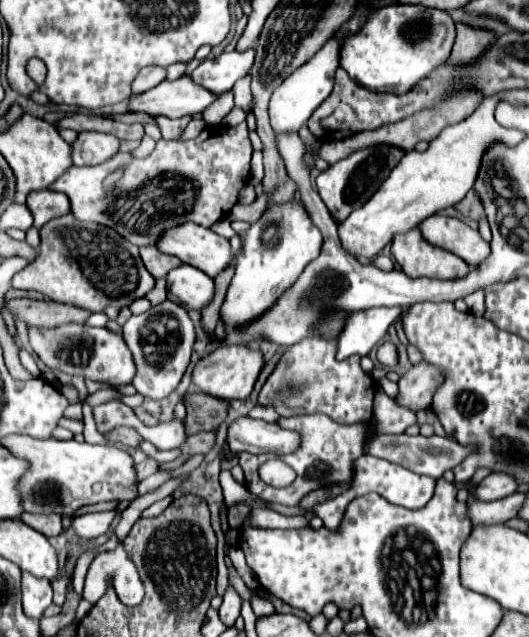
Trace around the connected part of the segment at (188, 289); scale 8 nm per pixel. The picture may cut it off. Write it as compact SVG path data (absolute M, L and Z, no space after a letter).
M182 264L174 270L170 270L170 274L166 276L170 300L174 300L174 276L186 276L186 280L182 280L182 284L180 284L180 296L188 310L204 310L208 306L208 302L212 302L214 280L188 264Z

